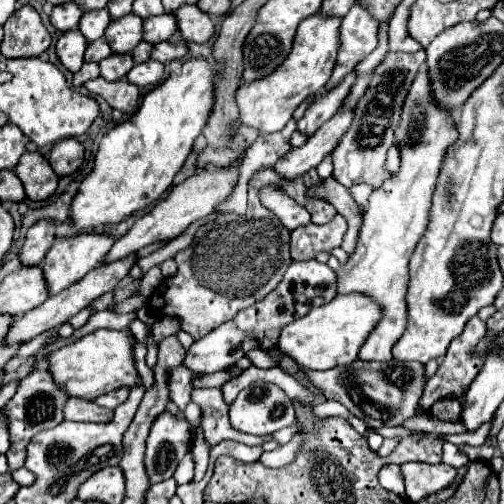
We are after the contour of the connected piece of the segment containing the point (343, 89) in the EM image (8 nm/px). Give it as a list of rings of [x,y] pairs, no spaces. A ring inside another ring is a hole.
[[[350,71],[342,83],[338,87],[334,87],[332,91],[324,93],[324,95],[316,95],[314,103],[310,105],[310,109],[304,113],[304,117],[298,121],[298,131],[304,133],[306,137],[310,137],[312,133],[316,133],[316,129],[320,129],[344,103],[344,99],[348,97],[352,85],[356,83],[358,73]]]

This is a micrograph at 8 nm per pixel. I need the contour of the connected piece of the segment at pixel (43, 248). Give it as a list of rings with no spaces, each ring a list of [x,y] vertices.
[[[40,219],[36,221],[28,233],[24,247],[20,251],[20,261],[22,265],[40,265],[42,259],[46,257],[48,249],[52,247],[56,239],[56,223],[52,219]]]

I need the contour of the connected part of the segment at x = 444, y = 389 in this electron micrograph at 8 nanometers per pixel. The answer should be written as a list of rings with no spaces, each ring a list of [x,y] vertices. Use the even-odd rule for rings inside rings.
[[[472,317],[472,319],[466,323],[464,333],[462,333],[460,337],[456,337],[456,339],[450,343],[450,347],[448,347],[445,357],[436,373],[434,373],[434,377],[428,379],[428,383],[426,383],[426,387],[424,387],[424,393],[422,393],[422,397],[420,397],[418,411],[424,411],[424,409],[432,407],[432,405],[434,405],[438,399],[442,399],[442,397],[460,397],[462,391],[474,381],[474,377],[478,375],[478,371],[482,368],[484,359],[472,357],[470,351],[472,351],[474,345],[484,337],[484,333],[486,333],[486,327],[484,327],[484,325],[486,325],[486,323],[484,323],[482,319]]]

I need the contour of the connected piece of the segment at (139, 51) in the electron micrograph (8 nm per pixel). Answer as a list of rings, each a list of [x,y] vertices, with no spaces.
[[[140,41],[140,43],[134,47],[132,57],[134,57],[134,61],[136,61],[136,63],[142,63],[142,61],[150,59],[150,51],[152,51],[152,45],[150,45],[150,43],[146,43],[146,41]]]

